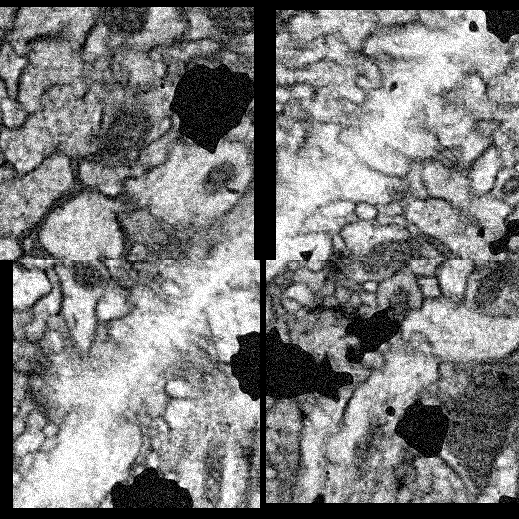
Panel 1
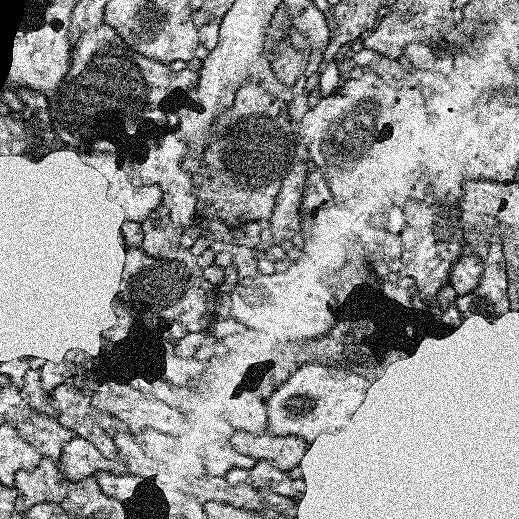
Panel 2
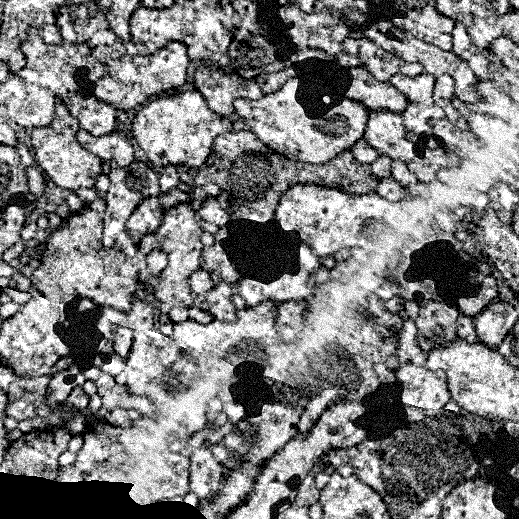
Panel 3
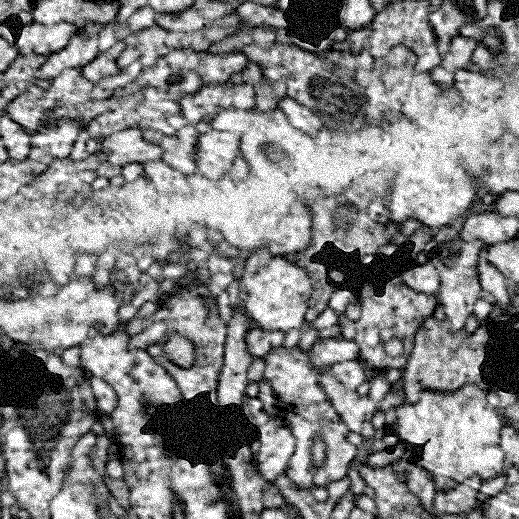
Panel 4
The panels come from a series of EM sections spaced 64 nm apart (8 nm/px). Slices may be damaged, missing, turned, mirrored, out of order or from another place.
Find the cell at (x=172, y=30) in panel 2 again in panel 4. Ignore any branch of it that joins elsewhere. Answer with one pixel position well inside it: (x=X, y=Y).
(x=81, y=517)

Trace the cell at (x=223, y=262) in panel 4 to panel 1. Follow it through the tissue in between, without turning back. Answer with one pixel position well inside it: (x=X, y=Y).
(x=301, y=293)

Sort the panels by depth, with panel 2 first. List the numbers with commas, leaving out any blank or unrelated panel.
2, 3, 1, 4

